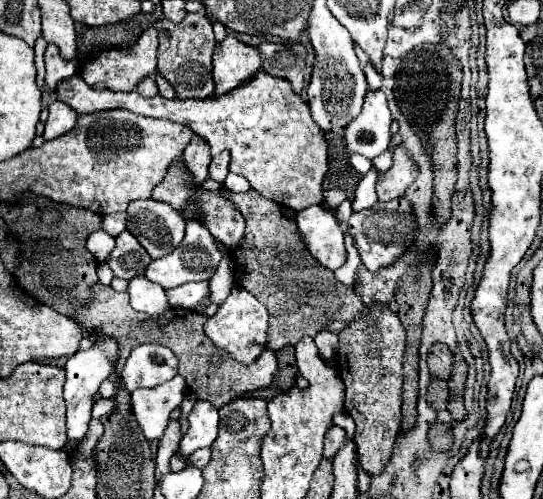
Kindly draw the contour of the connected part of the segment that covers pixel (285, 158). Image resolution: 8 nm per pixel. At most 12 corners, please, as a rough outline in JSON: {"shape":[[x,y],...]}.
{"shape":[[287,81],[217,99],[57,87],[77,113],[169,119],[301,211],[325,205],[327,141]]}

